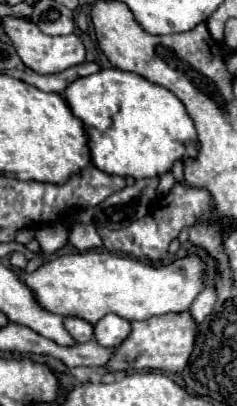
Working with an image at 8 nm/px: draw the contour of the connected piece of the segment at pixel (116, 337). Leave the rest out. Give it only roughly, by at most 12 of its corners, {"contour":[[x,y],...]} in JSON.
{"contour":[[108,314],[94,326],[100,346],[120,346],[132,324]]}

